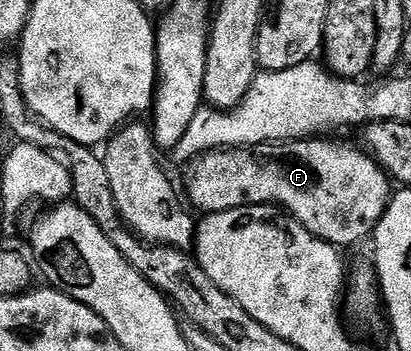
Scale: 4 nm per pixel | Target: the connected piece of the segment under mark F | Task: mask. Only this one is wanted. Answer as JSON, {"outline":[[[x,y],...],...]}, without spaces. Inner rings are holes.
{"outline":[[[302,139],[251,150],[219,150],[201,155],[188,172],[187,203],[200,214],[274,203],[310,231],[312,236],[339,248],[356,244],[375,231],[376,223],[384,216],[392,197],[392,184],[387,173],[368,153],[346,146],[331,146],[326,140]]]}

